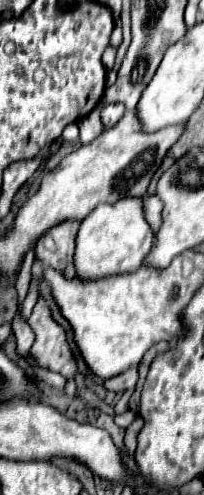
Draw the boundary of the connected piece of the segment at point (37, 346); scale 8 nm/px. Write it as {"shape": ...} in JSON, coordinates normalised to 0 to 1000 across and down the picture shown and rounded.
{"shape":[[[186,608],[157,640],[137,644],[176,689],[147,701],[137,717],[176,729],[186,741],[275,749],[314,758],[333,770],[363,768],[373,758],[373,725],[324,693],[314,665],[245,640],[245,620],[225,608]]]}

